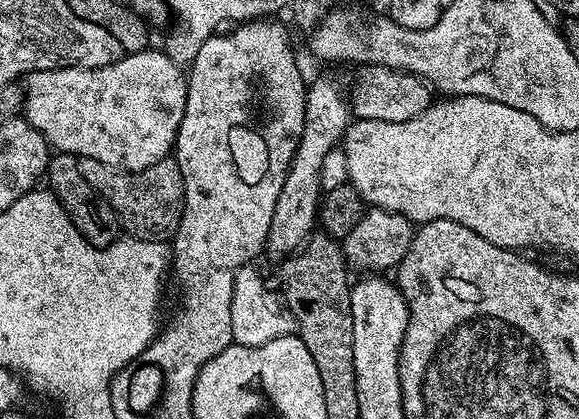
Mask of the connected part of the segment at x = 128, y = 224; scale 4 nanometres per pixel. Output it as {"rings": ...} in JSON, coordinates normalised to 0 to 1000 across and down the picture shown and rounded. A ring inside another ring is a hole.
{"rings":[[[301,370],[242,411],[216,411],[209,401],[190,401],[168,377],[136,375],[136,403],[147,434],[174,463],[181,482],[206,516],[211,551],[238,573],[294,575],[309,547],[316,518],[316,427]]]}

